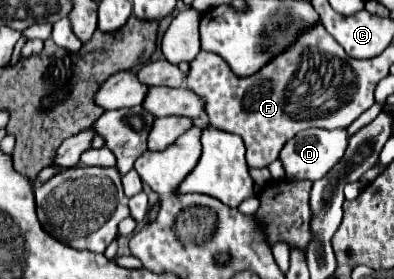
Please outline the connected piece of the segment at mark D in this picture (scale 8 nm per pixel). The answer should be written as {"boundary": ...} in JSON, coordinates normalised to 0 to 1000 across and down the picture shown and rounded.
{"boundary":[[[777,462],[777,470],[756,477],[736,505],[726,505],[726,520],[716,527],[716,548],[706,563],[716,577],[726,642],[731,649],[772,649],[772,642],[802,649],[807,634],[822,634],[863,577],[863,563],[873,556],[878,513],[883,513],[878,462],[843,462],[843,470]]]}

